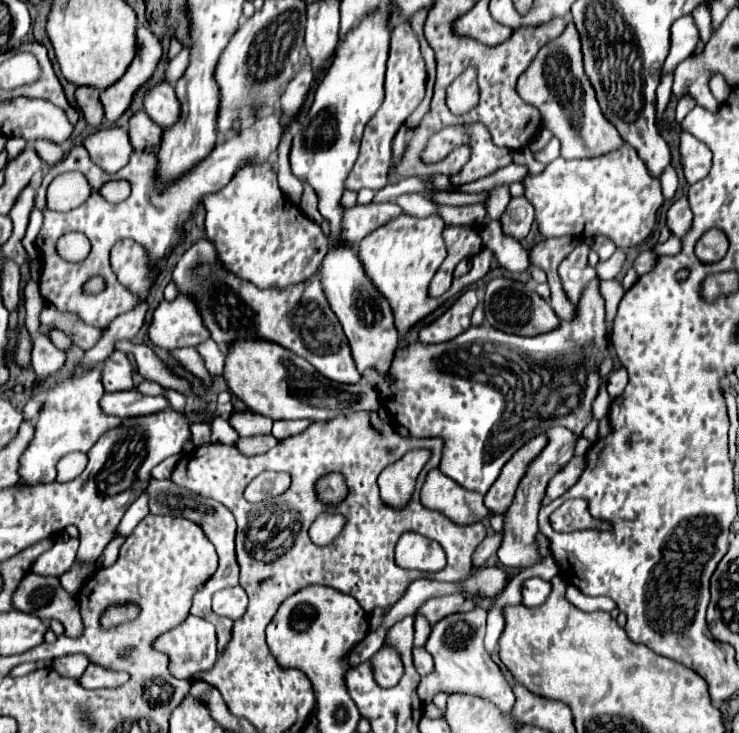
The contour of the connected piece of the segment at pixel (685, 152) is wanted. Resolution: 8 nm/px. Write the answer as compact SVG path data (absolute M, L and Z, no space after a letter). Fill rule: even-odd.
M682 132L680 136L680 154L688 184L702 180L710 172L710 164L712 164L710 148L706 148L706 144L702 144L698 138L694 138L688 132Z

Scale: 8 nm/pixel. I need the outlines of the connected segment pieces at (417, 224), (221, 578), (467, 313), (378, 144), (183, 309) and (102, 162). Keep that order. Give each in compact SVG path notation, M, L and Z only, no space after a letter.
M402 214L402 216L396 216L394 220L390 220L388 224L384 224L382 228L364 236L358 246L360 260L366 268L366 274L372 278L376 288L388 298L388 302L394 310L394 316L396 316L396 328L402 336L410 330L410 326L414 326L424 316L428 316L432 310L436 310L436 306L444 304L456 292L460 292L466 286L470 286L472 282L480 280L490 268L492 252L484 248L474 258L470 276L466 274L466 276L454 278L452 288L446 294L432 298L428 294L428 286L444 260L444 240L442 240L444 228L446 228L446 224L438 214L432 214L428 218L416 218L410 214Z
M152 478L150 484L148 484L148 488L146 488L146 494L148 494L148 506L150 506L150 512L152 514L170 514L170 516L176 514L176 516L184 516L184 518L196 522L198 526L202 526L206 538L216 546L216 552L218 552L218 558L220 558L220 566L218 566L216 574L204 584L204 588L194 595L190 614L208 620L216 626L218 652L222 654L226 650L226 644L230 642L234 621L218 616L212 611L212 595L216 590L222 590L226 586L236 586L238 584L238 562L236 562L236 552L234 552L234 534L236 534L234 516L220 502L210 500L210 498L204 498L204 496L194 494L194 492L186 492L184 488L176 486L170 480L154 480Z
M466 292L432 324L420 326L420 340L424 344L438 344L456 338L460 332L464 332L470 326L472 312L478 304L476 292Z
M402 22L392 30L392 38L390 38L390 58L388 58L388 70L386 70L386 98L384 98L384 104L380 106L380 110L374 114L374 118L364 128L360 154L346 180L346 190L360 190L360 188L380 190L380 188L384 188L386 178L388 178L390 160L392 160L390 146L392 146L394 134L398 132L398 126L422 102L424 90L426 90L426 77L426 64L420 54L418 38L410 30L410 26Z
M180 294L172 302L160 302L150 324L150 340L154 346L174 350L182 346L198 346L208 340L210 332L194 304L194 296Z
M118 126L102 128L88 136L84 148L90 152L90 158L108 174L116 174L120 168L124 168L134 152L128 130Z

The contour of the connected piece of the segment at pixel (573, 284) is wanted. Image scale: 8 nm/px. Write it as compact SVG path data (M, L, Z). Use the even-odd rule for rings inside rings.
M578 244L568 258L560 264L560 280L564 284L564 290L568 294L570 300L578 302L586 284L590 284L590 280L596 278L596 270L592 266L588 266L588 244Z

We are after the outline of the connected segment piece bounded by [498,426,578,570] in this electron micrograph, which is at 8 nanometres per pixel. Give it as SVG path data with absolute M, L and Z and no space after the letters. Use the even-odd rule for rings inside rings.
M554 426L548 430L548 446L542 450L542 456L538 456L526 476L522 478L520 486L518 486L518 492L516 492L516 498L514 498L514 504L508 508L506 512L506 526L504 526L504 542L500 546L500 562L506 566L506 568L516 568L516 570L524 570L524 568L530 568L538 562L542 562L542 556L538 554L538 542L536 542L536 534L538 534L538 522L536 522L536 516L538 516L538 510L540 510L540 504L542 504L542 498L546 494L546 486L550 482L550 478L560 472L564 468L564 464L574 456L574 448L576 448L576 440L578 436L574 436L568 428L562 428L562 426Z

